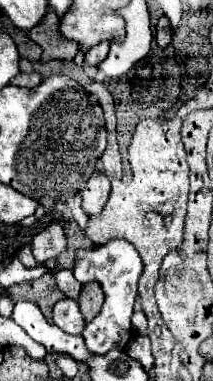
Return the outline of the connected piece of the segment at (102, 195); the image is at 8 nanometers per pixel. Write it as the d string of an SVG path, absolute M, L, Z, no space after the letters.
M95 171L95 175L91 175L91 179L85 183L85 189L81 191L83 209L87 211L87 215L101 213L101 209L105 207L105 203L109 199L109 191L111 191L111 183L109 183L107 175Z

